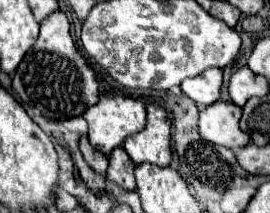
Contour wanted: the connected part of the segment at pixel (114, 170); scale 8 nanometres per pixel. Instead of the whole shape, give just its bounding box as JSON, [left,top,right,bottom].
[107,146,135,190]

